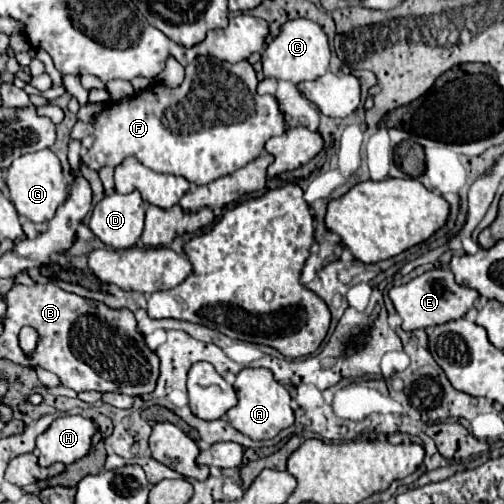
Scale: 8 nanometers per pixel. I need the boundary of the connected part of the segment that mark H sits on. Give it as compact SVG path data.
M61 416L37 438L39 464L73 464L91 448L91 436L97 432L93 420L83 416Z

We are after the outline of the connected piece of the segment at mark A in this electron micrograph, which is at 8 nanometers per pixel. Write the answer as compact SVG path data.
M243 368L237 374L237 380L233 384L235 392L237 392L237 406L233 406L227 416L229 416L229 424L239 430L241 434L249 436L251 440L269 440L273 436L277 436L283 428L291 426L295 422L293 410L291 410L291 396L289 392L273 378L271 370L267 368Z

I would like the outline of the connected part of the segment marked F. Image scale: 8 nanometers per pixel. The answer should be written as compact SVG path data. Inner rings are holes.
M197 56L191 64L187 64L187 68L185 68L185 80L183 80L181 86L177 86L177 88L167 88L165 84L155 82L155 84L149 86L145 92L139 92L139 94L135 94L135 96L131 96L131 98L125 98L125 100L121 100L121 102L111 102L111 104L107 104L107 108L97 116L97 120L95 120L93 126L95 126L95 132L93 132L95 144L93 144L93 146L83 154L83 158L81 158L83 164L87 164L89 168L93 168L93 170L99 170L101 166L113 166L113 168L115 168L115 166L121 164L127 156L135 156L135 158L139 158L141 164L145 164L147 168L151 168L151 170L155 170L155 172L177 174L177 176L183 176L183 178L187 178L189 182L201 186L201 184L209 184L209 182L213 182L213 180L217 180L217 178L221 178L221 176L227 176L227 174L231 174L231 172L243 168L243 166L249 164L251 160L255 160L255 158L263 152L263 146L265 146L265 142L267 142L269 138L283 134L283 114L281 114L279 104L277 104L277 100L275 100L273 96L269 96L269 94L263 94L263 96L257 94L257 76L255 76L253 66L251 66L247 60L241 60L241 62L231 64L231 62L217 60L217 58L213 58L213 56Z

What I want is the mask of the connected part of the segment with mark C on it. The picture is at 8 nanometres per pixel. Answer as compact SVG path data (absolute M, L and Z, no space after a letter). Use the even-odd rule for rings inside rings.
M299 18L283 24L281 34L269 42L269 46L261 52L263 72L267 78L291 80L295 84L305 80L315 80L329 70L329 42L319 24Z

